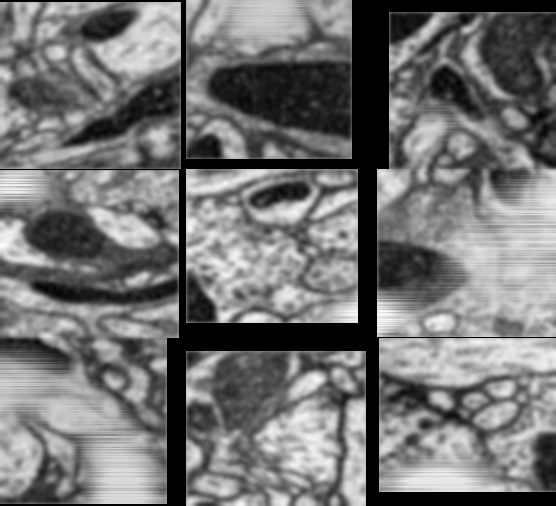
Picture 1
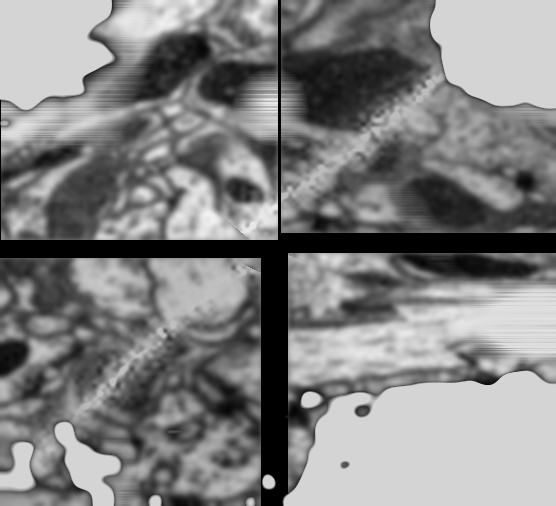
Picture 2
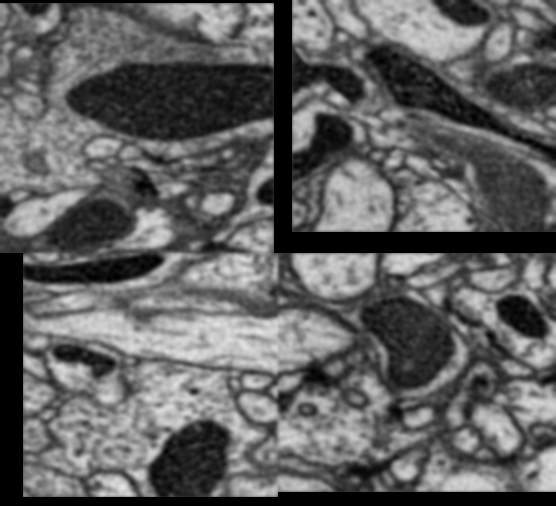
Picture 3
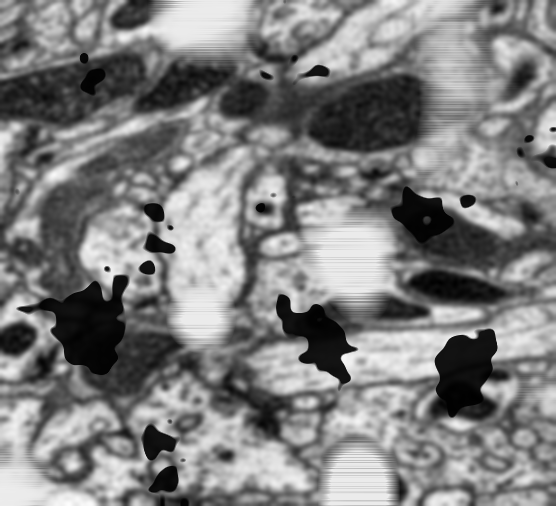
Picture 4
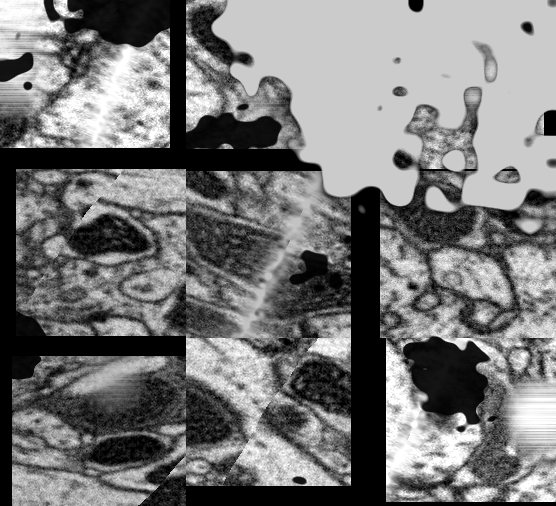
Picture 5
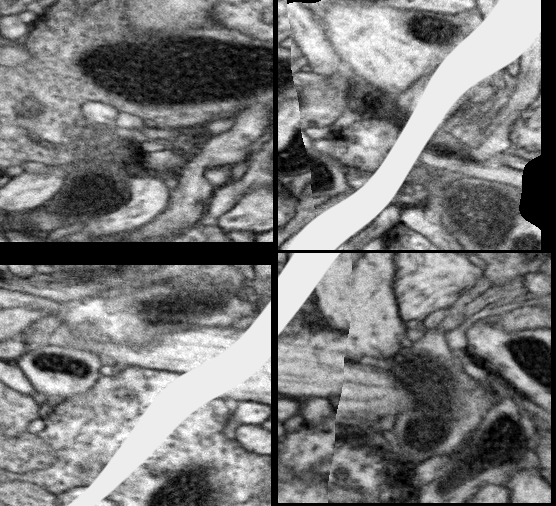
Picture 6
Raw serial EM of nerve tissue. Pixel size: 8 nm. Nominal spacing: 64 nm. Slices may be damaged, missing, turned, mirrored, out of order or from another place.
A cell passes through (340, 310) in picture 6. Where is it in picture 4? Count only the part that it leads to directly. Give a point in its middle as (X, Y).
(198, 227)

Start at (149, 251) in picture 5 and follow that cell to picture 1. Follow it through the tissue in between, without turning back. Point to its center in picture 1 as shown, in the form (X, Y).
(280, 202)

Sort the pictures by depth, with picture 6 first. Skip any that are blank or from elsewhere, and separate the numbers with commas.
6, 1, 3, 2, 4, 5

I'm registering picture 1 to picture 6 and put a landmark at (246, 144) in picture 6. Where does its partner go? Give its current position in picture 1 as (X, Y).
(88, 346)

